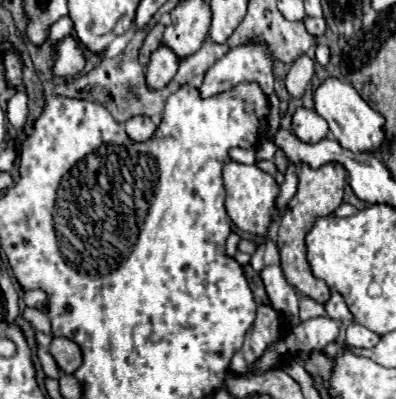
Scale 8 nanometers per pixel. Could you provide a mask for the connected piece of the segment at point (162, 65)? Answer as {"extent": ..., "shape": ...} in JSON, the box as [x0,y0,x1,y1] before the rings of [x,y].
{"extent":[146,45,180,89],"shape":[[[160,45],[150,59],[150,65],[146,69],[146,83],[152,89],[162,89],[166,87],[172,77],[176,75],[180,65],[180,57],[166,45]]]}

